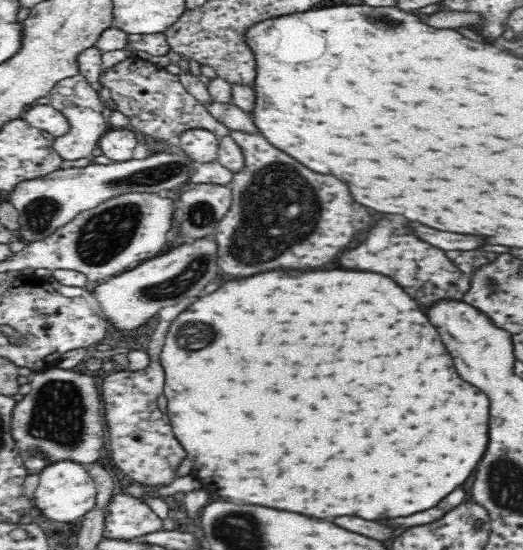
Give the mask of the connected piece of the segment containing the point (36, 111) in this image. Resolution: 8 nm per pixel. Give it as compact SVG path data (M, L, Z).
M50 104L33 105L25 111L22 118L32 127L46 131L56 138L68 133L70 129L67 117Z

